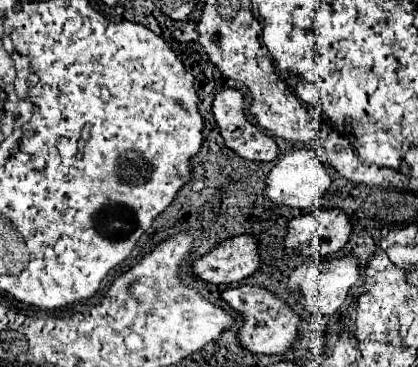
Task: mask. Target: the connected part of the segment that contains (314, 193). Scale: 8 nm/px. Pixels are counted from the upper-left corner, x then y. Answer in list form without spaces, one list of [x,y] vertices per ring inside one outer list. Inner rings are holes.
[[[295,149],[287,155],[283,155],[277,165],[271,169],[267,177],[267,187],[265,195],[277,203],[277,205],[289,205],[297,209],[309,209],[313,207],[321,197],[327,195],[331,187],[331,175],[329,169],[317,159],[317,155],[311,149]]]

